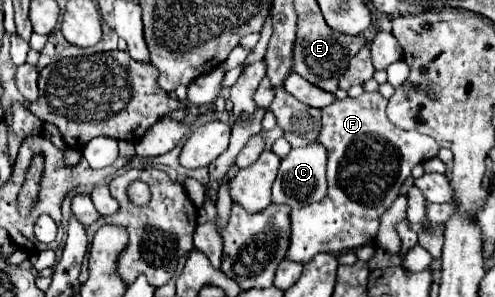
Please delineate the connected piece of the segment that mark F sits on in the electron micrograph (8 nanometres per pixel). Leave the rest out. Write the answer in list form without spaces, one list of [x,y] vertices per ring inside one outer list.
[[[374,91],[374,93],[362,93],[358,99],[346,97],[342,101],[334,101],[328,107],[322,107],[320,111],[322,127],[318,133],[318,141],[328,151],[328,169],[326,169],[328,191],[322,201],[290,211],[292,231],[290,231],[290,247],[286,255],[288,261],[308,263],[316,253],[354,251],[362,245],[374,243],[378,231],[378,219],[398,197],[400,185],[410,175],[412,167],[424,163],[426,159],[432,159],[438,153],[438,143],[432,137],[394,127],[386,117],[386,103],[388,101],[378,91]]]

